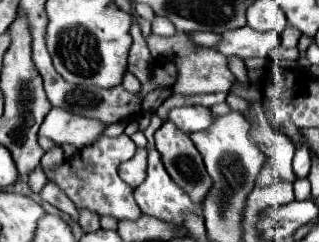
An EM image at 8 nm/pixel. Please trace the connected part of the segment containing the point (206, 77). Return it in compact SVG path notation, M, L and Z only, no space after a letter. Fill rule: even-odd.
M178 32L170 38L150 36L146 40L150 52L154 58L168 58L178 66L178 82L174 86L174 92L178 94L208 94L208 92L228 92L232 84L236 82L234 74L228 70L226 56L222 56L216 48L198 46L190 40L190 34Z

